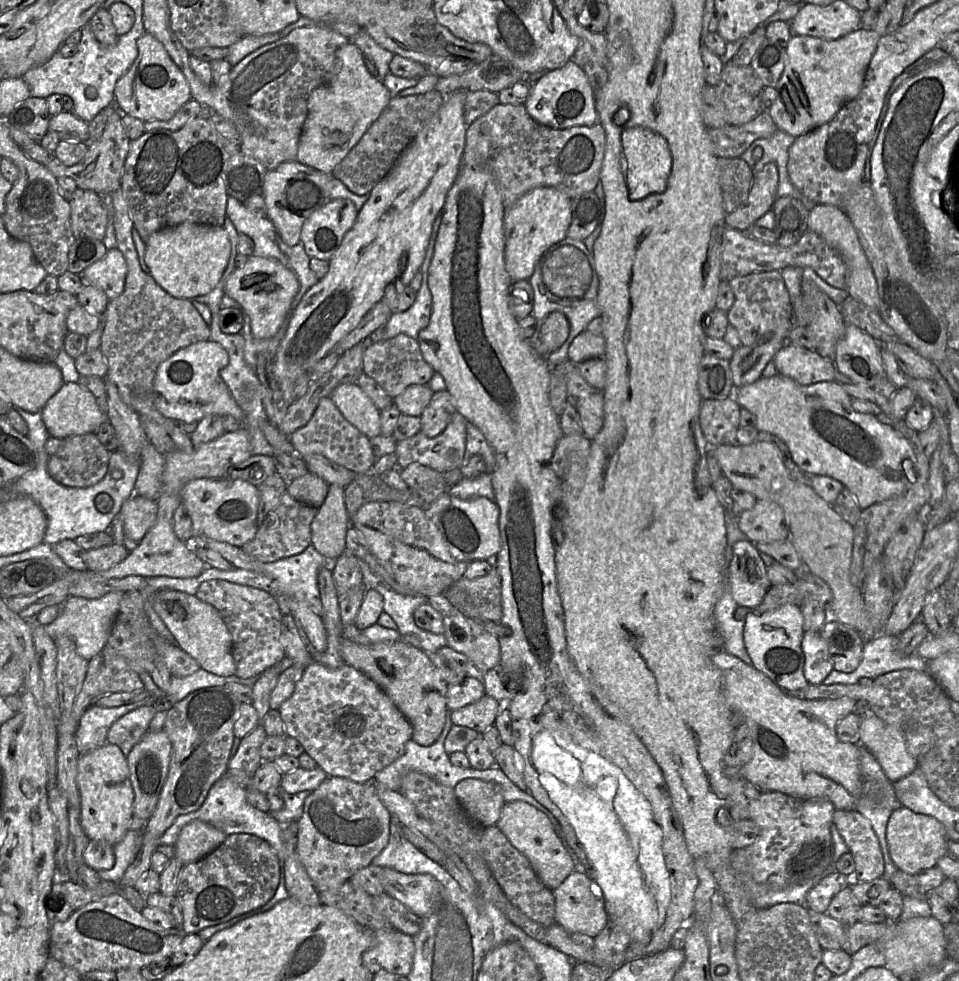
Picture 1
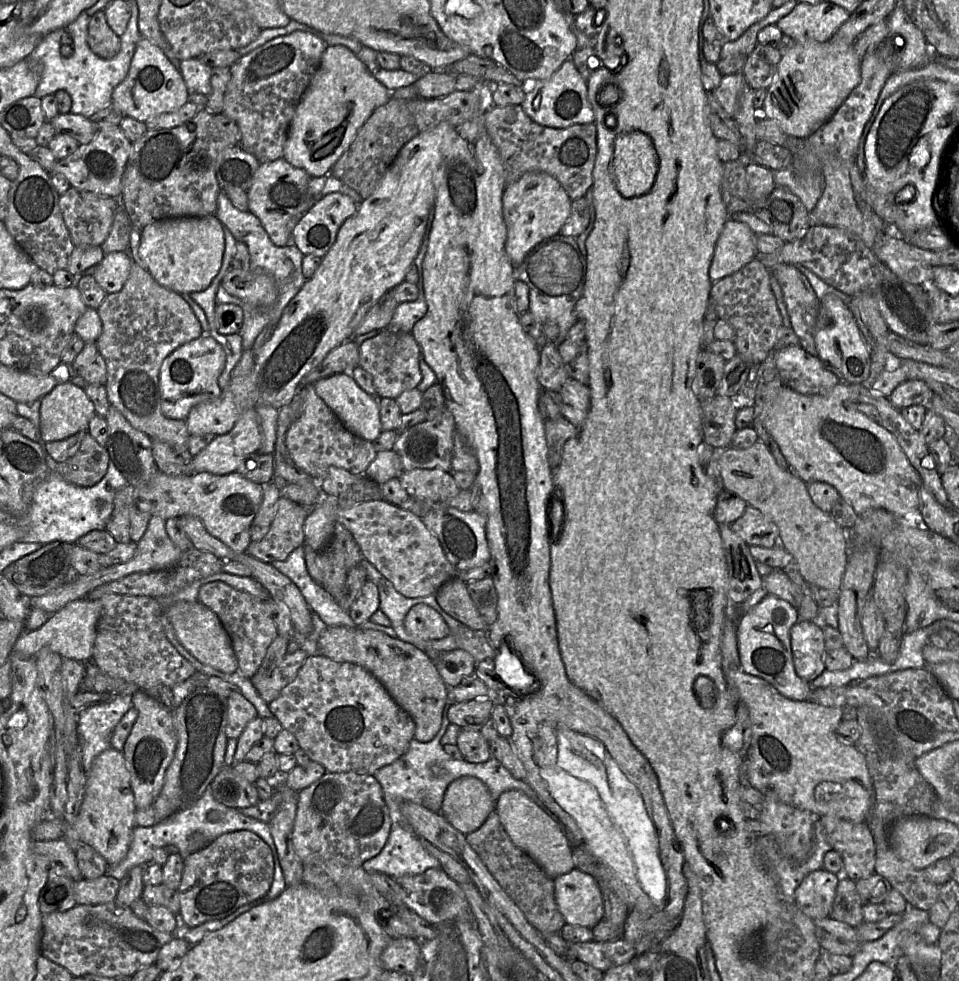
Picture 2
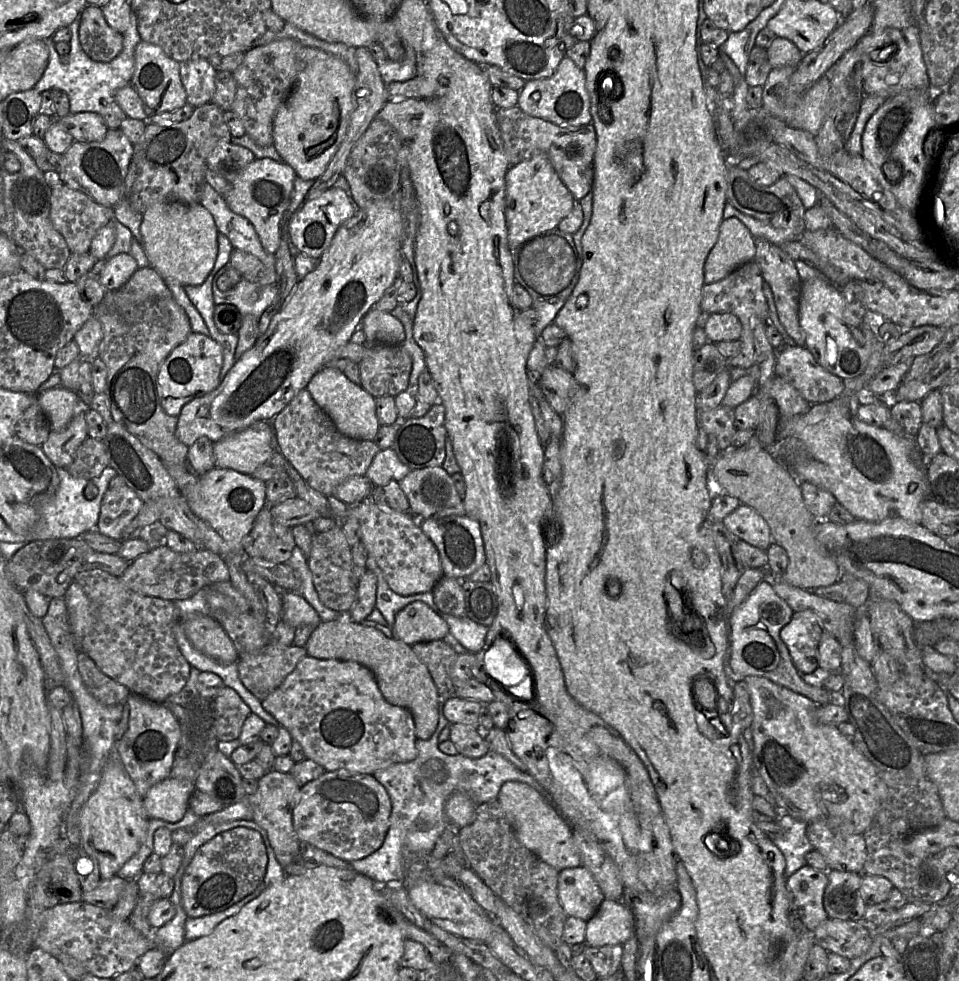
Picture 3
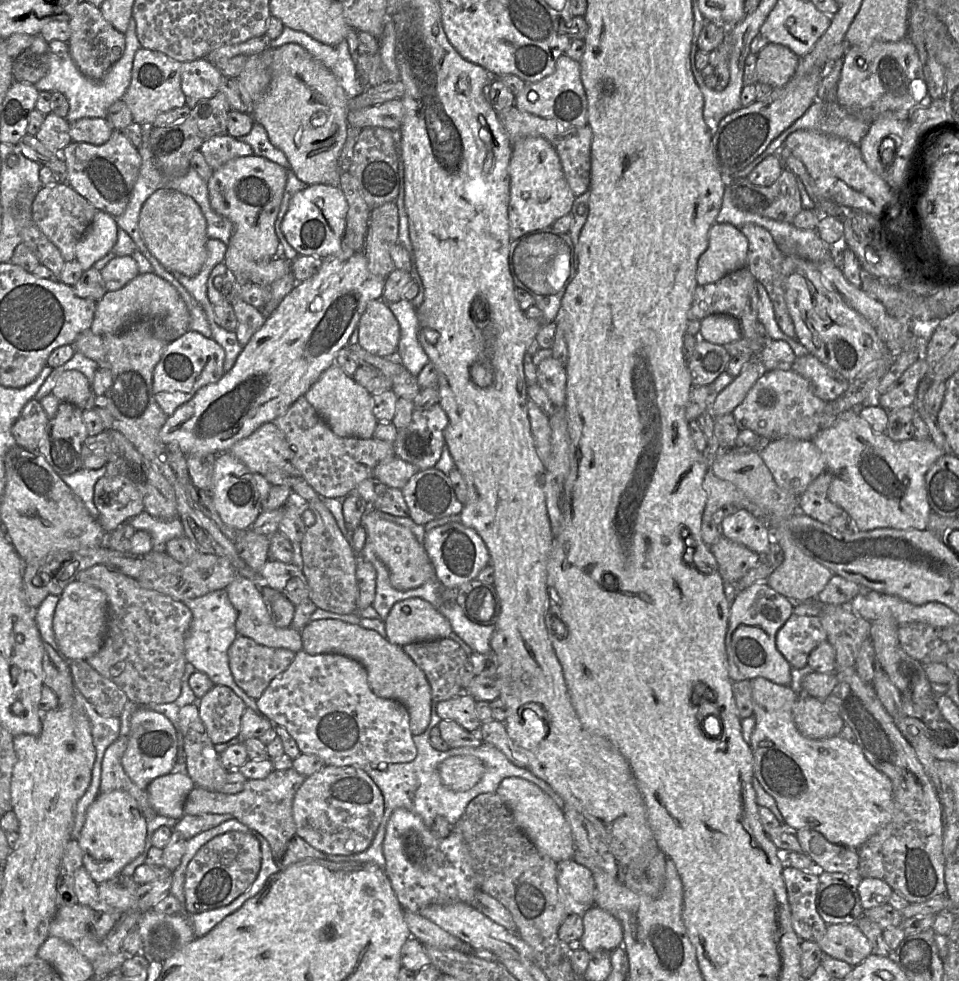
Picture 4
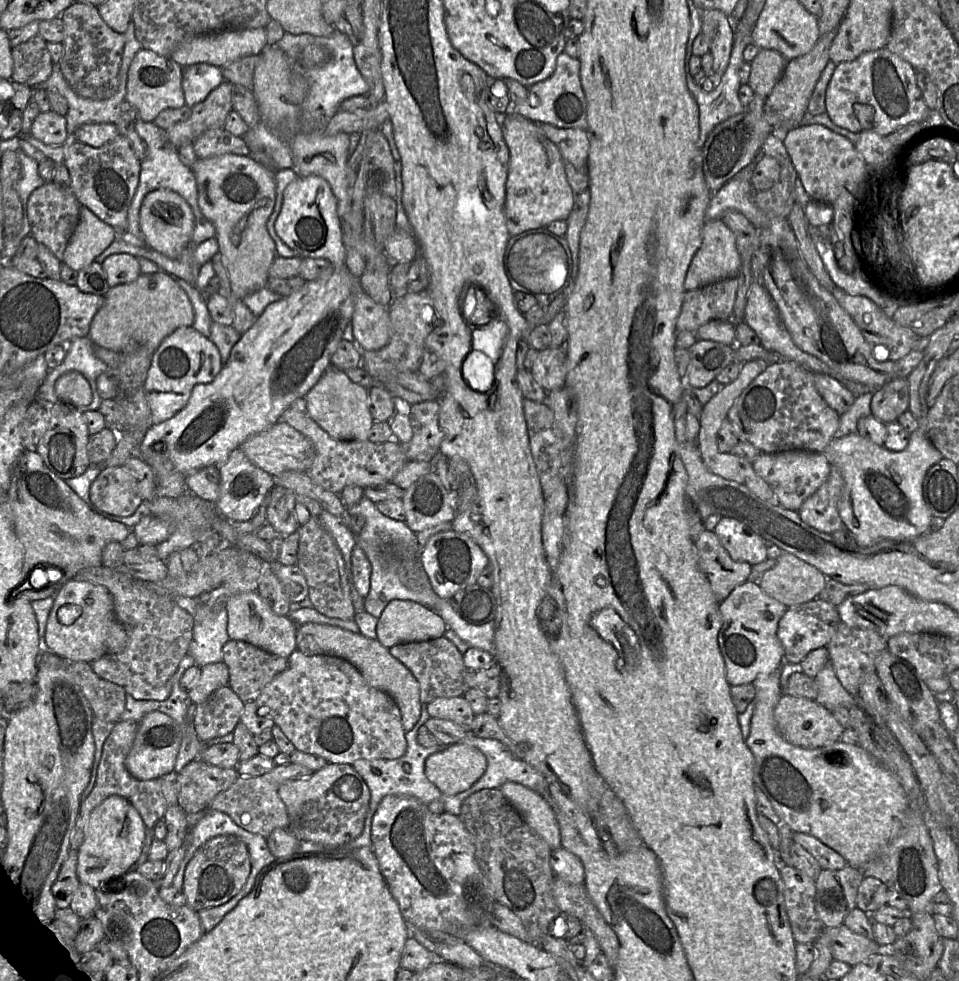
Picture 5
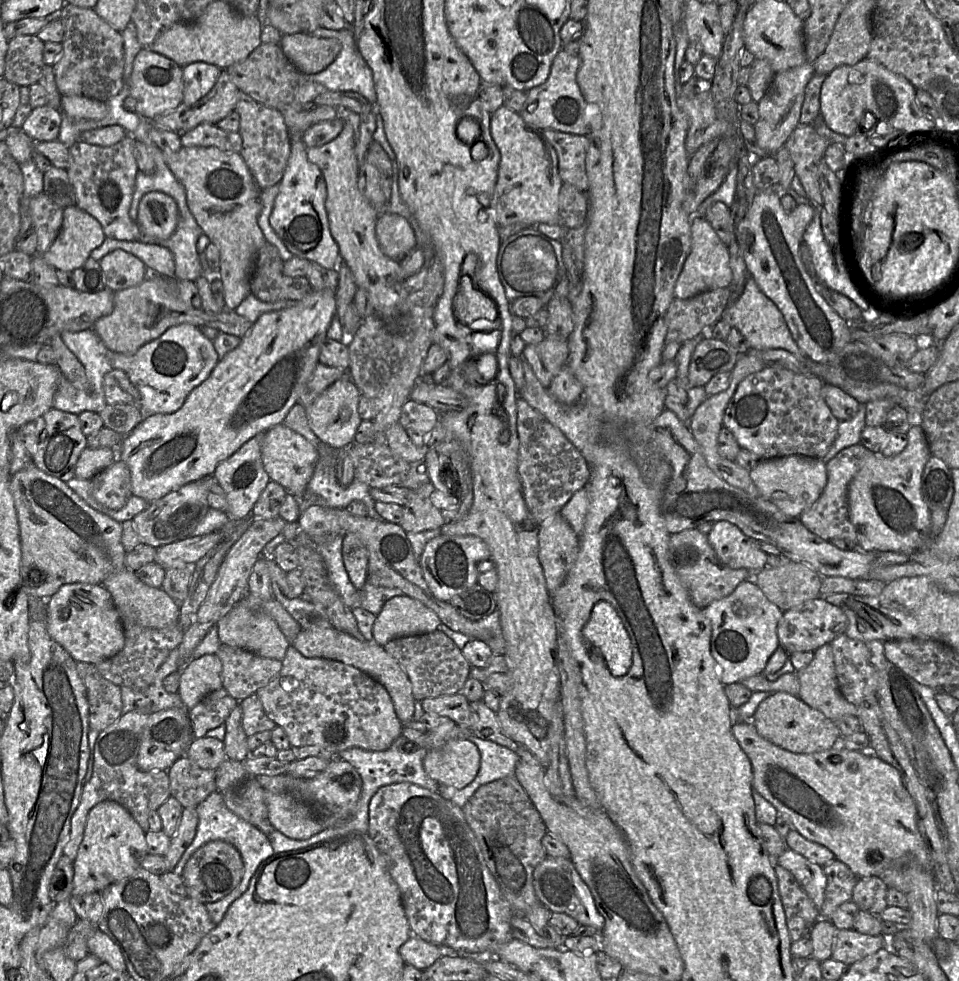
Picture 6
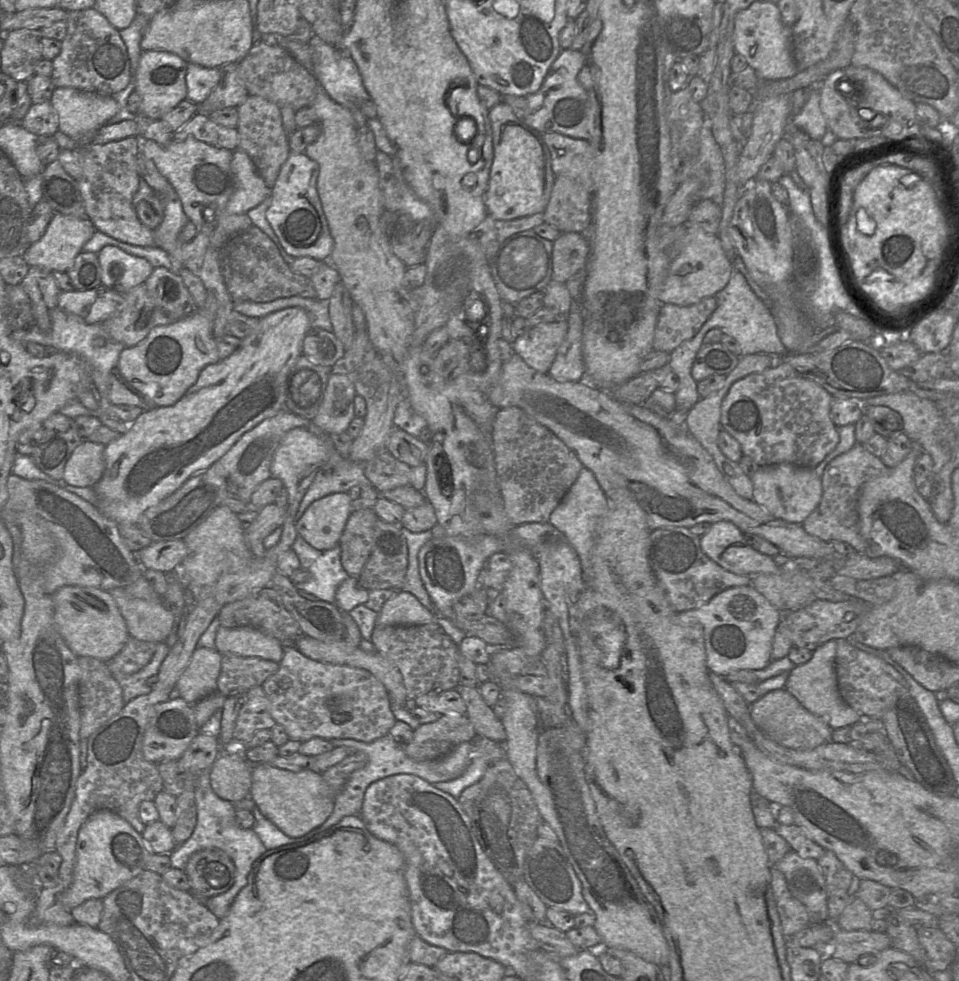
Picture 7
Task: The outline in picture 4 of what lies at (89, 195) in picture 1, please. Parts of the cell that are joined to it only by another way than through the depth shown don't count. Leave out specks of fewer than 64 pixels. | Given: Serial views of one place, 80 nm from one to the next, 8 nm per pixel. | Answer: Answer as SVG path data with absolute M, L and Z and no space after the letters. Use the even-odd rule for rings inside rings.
M67 183L43 185L32 203L32 219L60 250L65 262L75 260L75 247L91 225L98 210Z

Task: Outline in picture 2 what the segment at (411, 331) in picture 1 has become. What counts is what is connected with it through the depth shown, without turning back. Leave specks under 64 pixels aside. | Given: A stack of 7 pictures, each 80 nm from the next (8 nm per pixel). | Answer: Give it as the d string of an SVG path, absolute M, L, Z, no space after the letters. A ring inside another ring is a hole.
M418 272L418 283L416 285L418 287L418 298L413 302L398 304L390 325L386 329L393 329L402 333L411 333L414 325L425 316L427 312L427 303L421 272Z

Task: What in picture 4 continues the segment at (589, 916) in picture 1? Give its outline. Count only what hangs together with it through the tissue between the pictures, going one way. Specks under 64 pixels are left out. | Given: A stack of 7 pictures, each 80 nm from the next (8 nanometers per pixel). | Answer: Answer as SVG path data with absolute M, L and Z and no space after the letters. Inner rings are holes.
M574 859L557 863L557 883L568 914L582 916L595 905L595 881L592 872Z

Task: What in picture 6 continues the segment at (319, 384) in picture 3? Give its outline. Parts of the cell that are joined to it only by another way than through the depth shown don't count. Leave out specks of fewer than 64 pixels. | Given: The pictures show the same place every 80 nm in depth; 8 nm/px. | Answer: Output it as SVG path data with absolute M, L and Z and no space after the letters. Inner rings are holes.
M348 376L337 379L306 408L310 428L333 448L342 448L354 443L355 433L362 421L358 413L360 397L359 389Z

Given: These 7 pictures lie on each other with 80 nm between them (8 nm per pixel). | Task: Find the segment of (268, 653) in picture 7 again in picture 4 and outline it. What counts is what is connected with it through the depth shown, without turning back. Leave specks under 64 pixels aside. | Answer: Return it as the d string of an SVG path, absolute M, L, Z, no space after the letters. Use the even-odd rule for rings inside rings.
M239 575L226 587L226 590L238 614L235 623L238 636L251 638L258 644L271 648L286 648L295 653L302 650L301 633L293 626L279 628L274 625L260 587L253 580Z

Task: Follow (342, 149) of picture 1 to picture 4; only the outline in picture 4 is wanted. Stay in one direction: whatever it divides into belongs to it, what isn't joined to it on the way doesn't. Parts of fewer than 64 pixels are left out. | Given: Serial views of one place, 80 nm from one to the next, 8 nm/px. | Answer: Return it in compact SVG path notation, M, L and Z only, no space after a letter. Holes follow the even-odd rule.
M287 44L272 50L271 81L263 96L253 104L252 118L261 124L273 146L287 157L290 169L300 181L311 184L339 186L338 158L349 132L347 114L350 99L335 75L302 46Z

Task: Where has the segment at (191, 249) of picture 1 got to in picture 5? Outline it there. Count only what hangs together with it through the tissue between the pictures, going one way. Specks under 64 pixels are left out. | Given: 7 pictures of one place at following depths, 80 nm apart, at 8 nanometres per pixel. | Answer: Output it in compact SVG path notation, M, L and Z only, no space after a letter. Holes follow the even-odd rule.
M160 188L143 198L139 226L146 246L169 258L177 259L191 242L195 219L190 205L182 196L170 189Z

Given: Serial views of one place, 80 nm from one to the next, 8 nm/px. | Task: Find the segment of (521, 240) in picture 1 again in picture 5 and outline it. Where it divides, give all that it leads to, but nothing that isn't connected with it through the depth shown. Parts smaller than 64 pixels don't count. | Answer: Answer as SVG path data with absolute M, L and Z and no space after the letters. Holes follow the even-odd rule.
M511 109L502 116L501 128L509 150L504 205L509 234L515 236L532 229L545 229L553 221L566 221L575 204L576 194L567 181L558 148L544 135L538 123Z

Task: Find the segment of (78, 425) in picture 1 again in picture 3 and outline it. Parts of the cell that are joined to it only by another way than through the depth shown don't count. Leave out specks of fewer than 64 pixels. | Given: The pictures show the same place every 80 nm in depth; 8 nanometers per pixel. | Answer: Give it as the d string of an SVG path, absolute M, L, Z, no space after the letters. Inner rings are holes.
M56 386L38 393L37 402L47 417L50 430L65 429L75 415L91 409L77 392Z

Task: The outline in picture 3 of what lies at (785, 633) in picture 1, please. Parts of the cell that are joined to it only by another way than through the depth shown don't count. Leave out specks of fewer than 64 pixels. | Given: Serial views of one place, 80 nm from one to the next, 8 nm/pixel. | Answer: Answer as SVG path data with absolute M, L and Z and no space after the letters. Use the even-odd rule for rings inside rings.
M770 579L761 581L748 598L737 606L730 615L728 677L729 672L736 681L744 681L750 676L764 677L782 687L804 695L817 705L833 703L834 698L829 691L822 687L811 686L802 679L801 675L803 674L797 671L788 648L780 637L782 628L791 621L793 615L793 609L774 591L772 581Z

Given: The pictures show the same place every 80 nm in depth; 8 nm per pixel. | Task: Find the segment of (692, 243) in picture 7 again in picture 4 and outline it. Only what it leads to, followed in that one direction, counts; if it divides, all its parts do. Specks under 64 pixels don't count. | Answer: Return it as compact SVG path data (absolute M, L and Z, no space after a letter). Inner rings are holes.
M714 223L708 232L708 246L697 262L698 285L715 283L746 266L748 240L736 226Z

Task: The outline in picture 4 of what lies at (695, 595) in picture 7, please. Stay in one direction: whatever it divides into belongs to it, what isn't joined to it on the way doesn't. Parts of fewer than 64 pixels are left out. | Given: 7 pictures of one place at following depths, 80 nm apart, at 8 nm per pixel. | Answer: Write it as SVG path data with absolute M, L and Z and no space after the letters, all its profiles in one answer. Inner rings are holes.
M724 536L710 545L710 550L725 584L736 584L762 560L762 556L756 552Z

